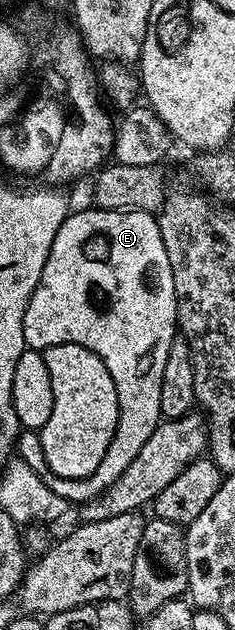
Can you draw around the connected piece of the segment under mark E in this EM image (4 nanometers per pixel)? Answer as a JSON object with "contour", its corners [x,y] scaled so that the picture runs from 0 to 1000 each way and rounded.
{"contour":[[[336,333],[289,338],[281,349],[226,375],[209,413],[174,425],[174,444],[123,470],[123,489],[98,503],[98,532],[119,556],[183,557],[234,546],[336,546],[404,559],[447,575],[498,619],[506,665],[477,702],[413,746],[353,760],[238,763],[234,779],[302,800],[349,800],[417,784],[443,784],[566,737],[617,698],[651,692],[685,668],[685,597],[702,592],[702,570],[719,546],[753,533],[753,476],[736,457],[736,425],[719,425],[719,400],[685,381],[672,344],[617,333]]]}

